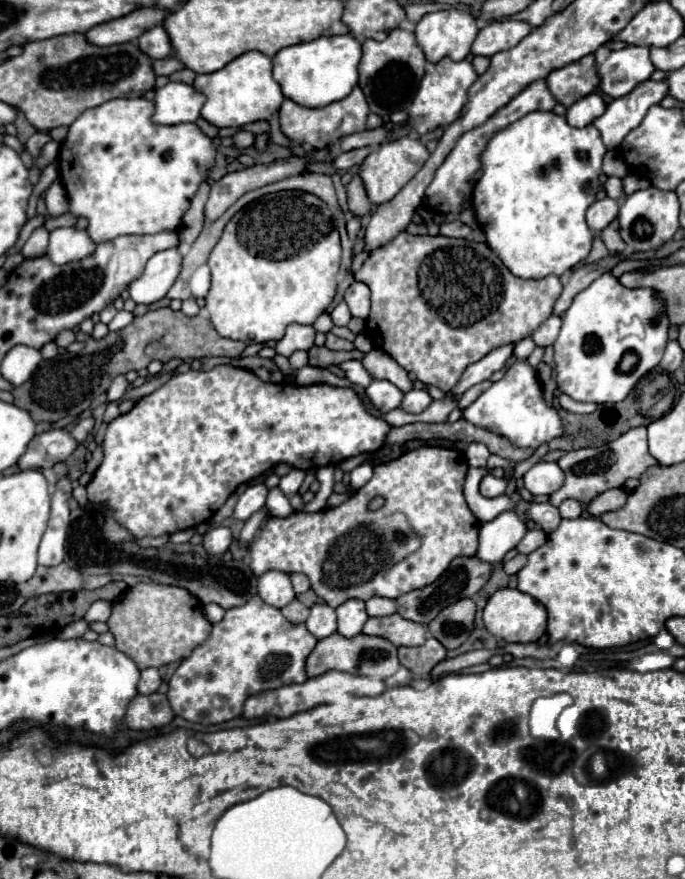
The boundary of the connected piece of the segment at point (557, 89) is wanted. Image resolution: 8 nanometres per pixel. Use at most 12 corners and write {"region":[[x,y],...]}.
{"region":[[595,57],[555,69],[547,85],[569,109],[597,89]]}

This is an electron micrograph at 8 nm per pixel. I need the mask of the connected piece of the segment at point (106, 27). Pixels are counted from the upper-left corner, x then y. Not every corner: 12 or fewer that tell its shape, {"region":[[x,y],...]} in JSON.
{"region":[[135,9],[95,25],[87,39],[101,47],[135,41],[171,9]]}

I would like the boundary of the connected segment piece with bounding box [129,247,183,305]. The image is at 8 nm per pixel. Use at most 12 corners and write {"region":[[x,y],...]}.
{"region":[[177,247],[155,253],[129,285],[131,299],[163,299],[181,273]]}

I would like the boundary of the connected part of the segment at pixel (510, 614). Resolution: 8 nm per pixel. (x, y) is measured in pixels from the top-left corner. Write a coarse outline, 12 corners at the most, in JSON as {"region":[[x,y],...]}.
{"region":[[519,589],[489,597],[483,621],[507,643],[539,641],[547,609]]}

